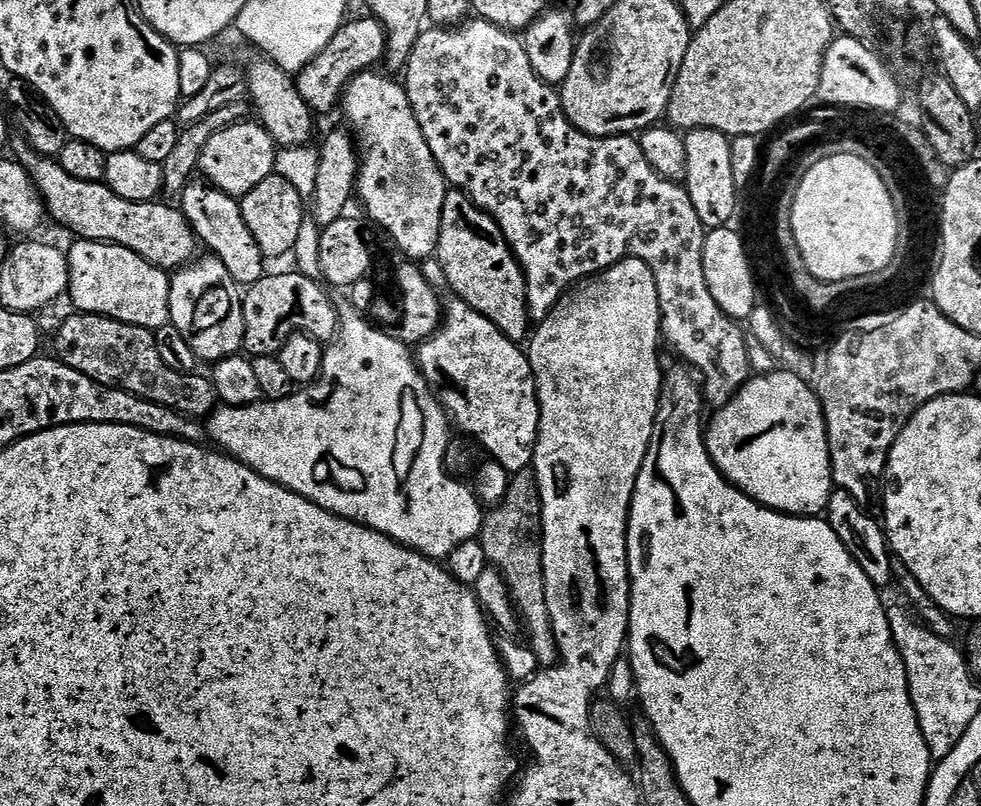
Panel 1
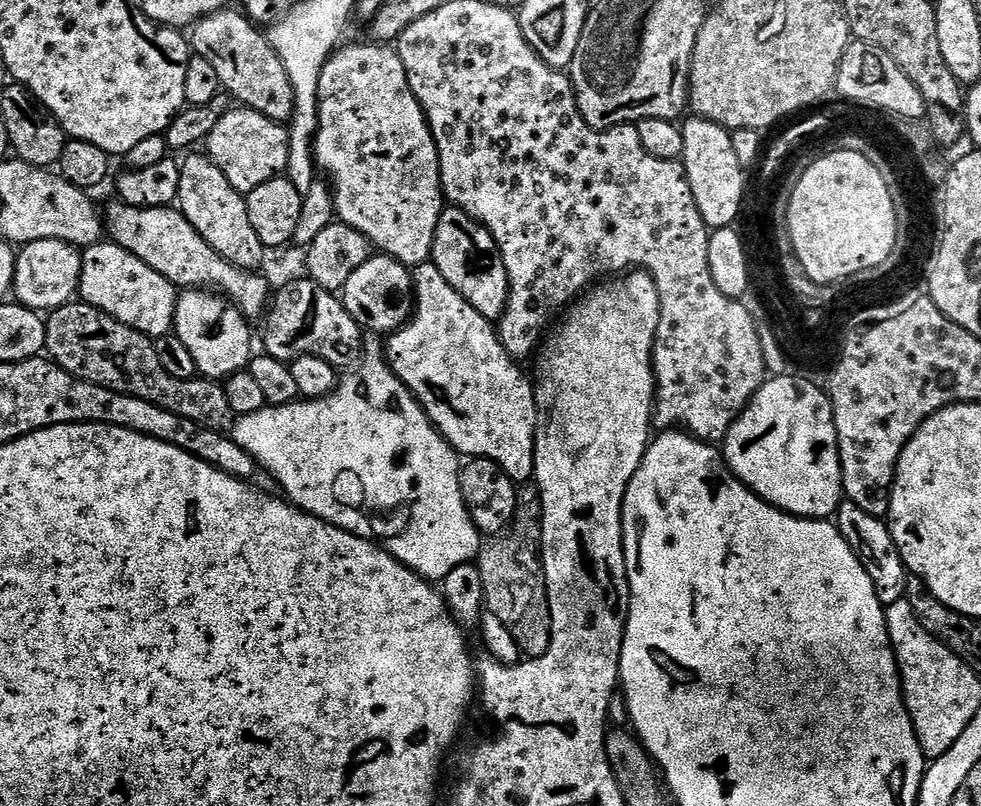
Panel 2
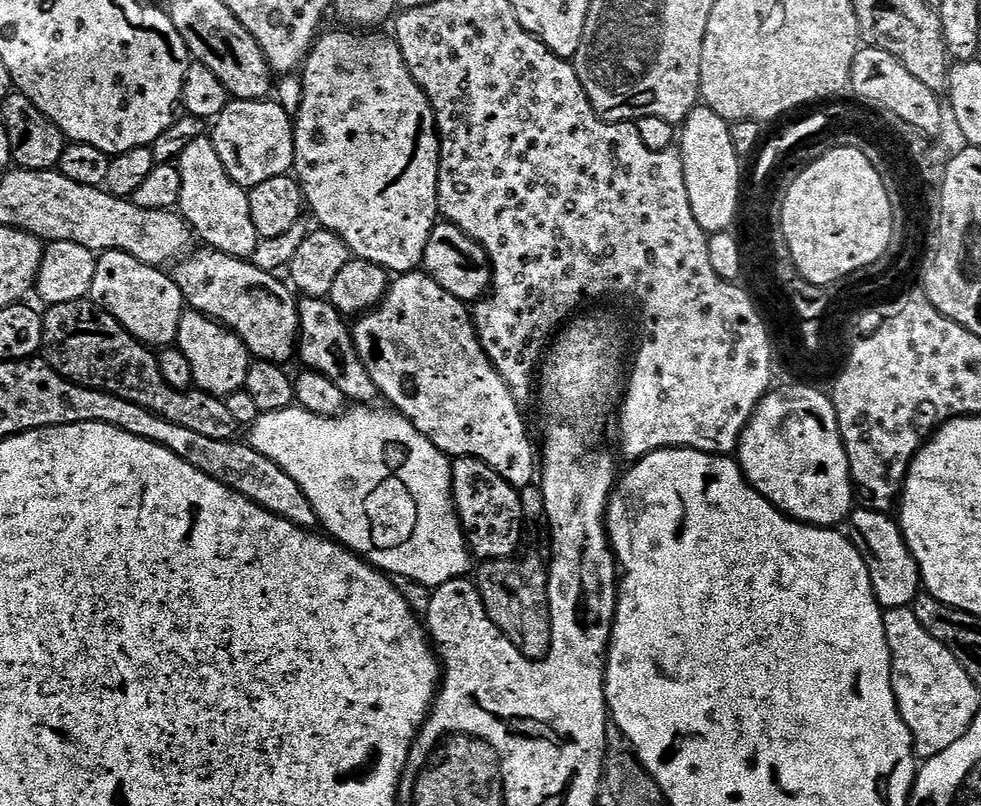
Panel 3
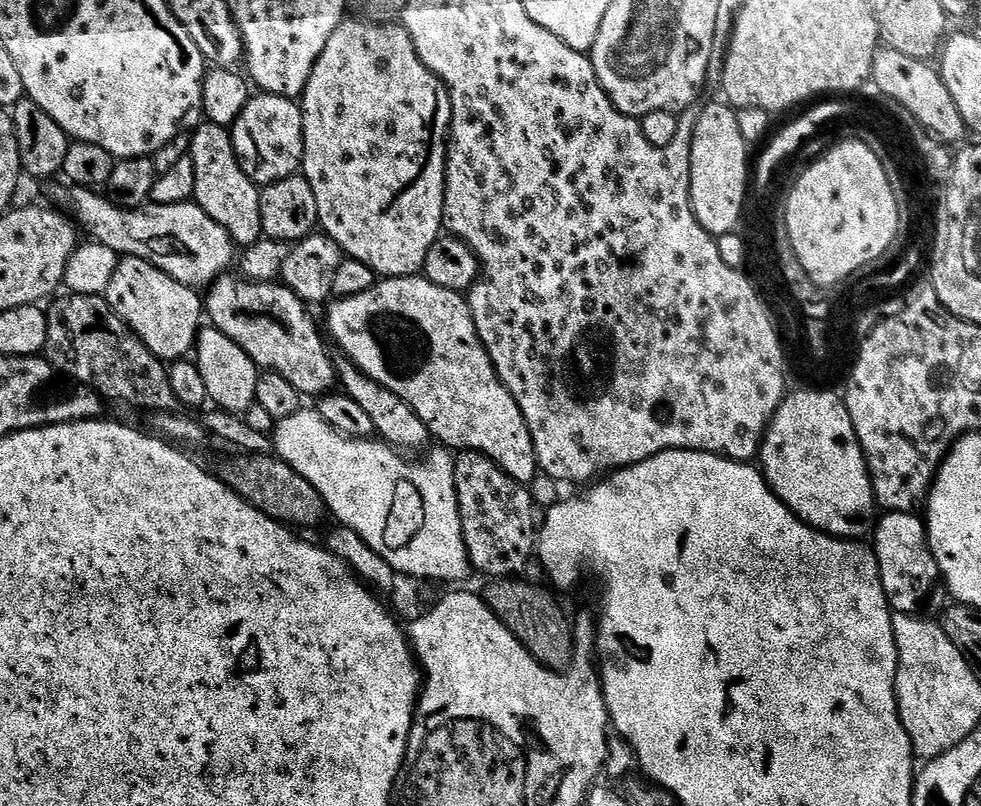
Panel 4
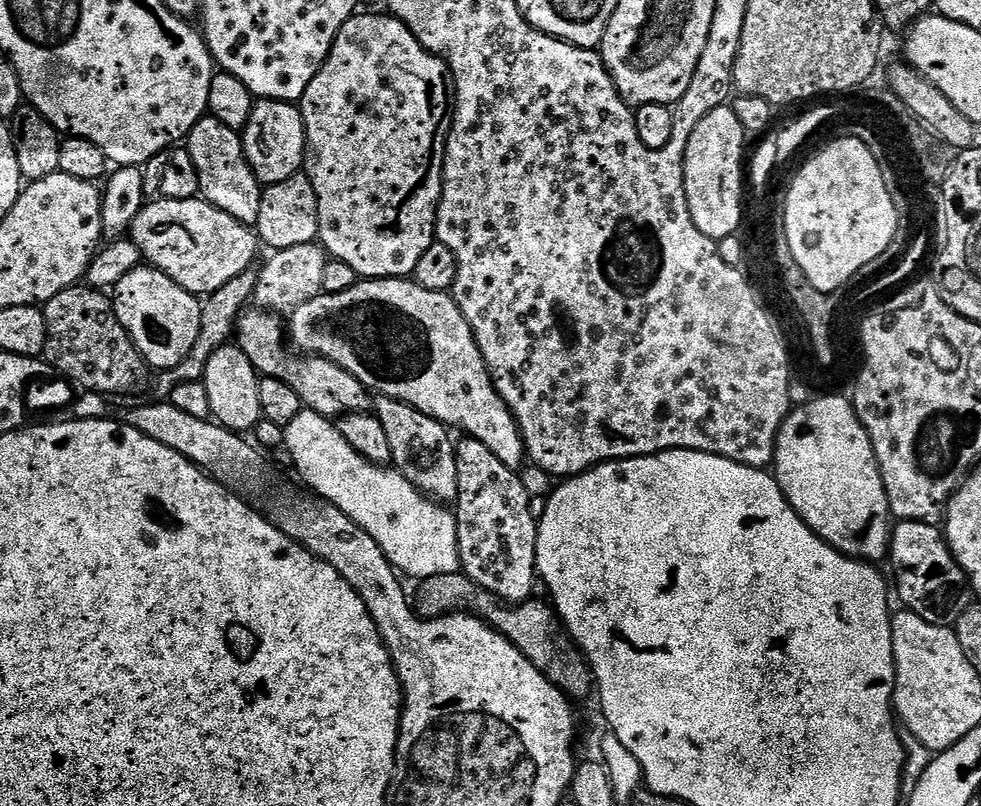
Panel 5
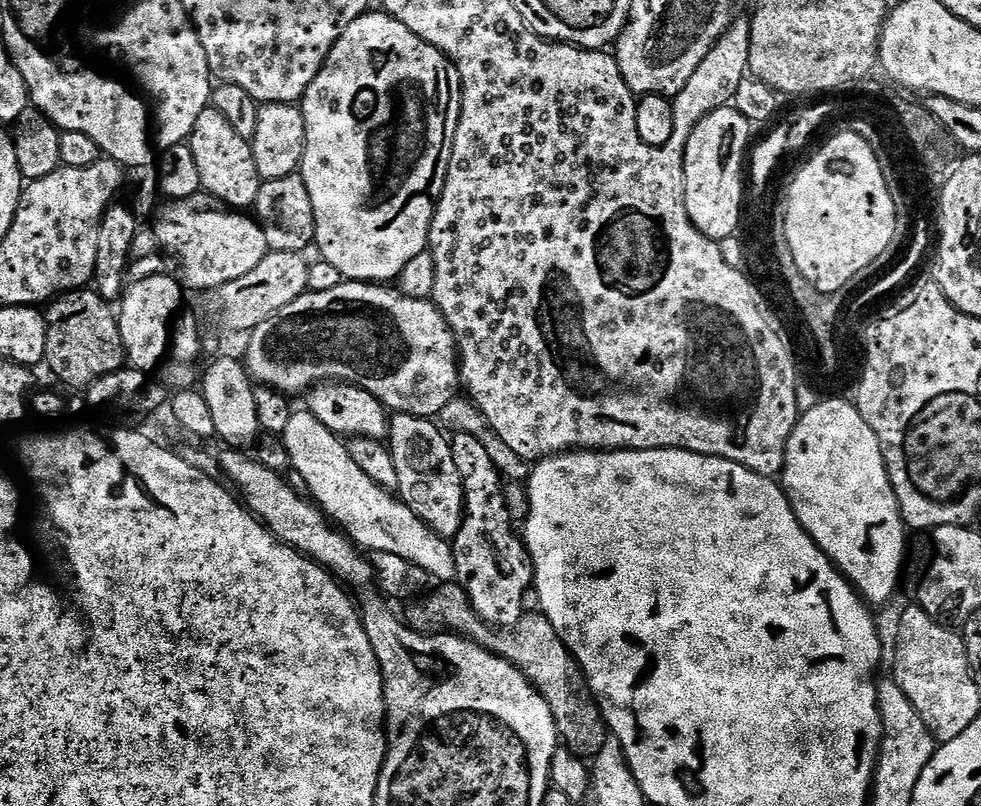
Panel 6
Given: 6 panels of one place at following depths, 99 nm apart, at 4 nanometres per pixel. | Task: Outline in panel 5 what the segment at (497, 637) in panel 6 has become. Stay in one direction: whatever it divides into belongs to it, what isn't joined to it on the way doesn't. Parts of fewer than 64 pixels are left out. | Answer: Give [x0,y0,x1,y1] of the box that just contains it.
[410,572,594,701]

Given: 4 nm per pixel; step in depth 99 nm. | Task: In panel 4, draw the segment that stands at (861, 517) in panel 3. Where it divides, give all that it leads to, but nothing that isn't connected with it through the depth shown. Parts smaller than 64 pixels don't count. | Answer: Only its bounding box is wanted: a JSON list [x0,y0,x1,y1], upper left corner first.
[870,511,941,614]

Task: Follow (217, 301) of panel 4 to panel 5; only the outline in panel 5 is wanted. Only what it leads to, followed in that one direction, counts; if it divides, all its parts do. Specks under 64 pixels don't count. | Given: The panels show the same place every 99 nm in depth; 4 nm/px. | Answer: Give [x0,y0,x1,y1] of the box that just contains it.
[234,306,374,418]

